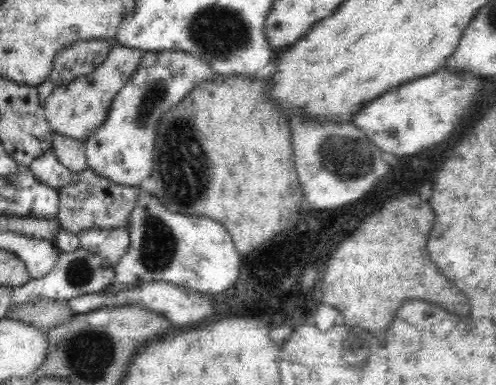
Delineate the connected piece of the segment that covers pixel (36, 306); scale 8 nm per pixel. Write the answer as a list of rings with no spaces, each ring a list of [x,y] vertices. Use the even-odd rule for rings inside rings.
[[[32,297],[21,305],[10,305],[5,318],[28,323],[40,332],[47,333],[53,326],[65,323],[74,315],[68,301]]]

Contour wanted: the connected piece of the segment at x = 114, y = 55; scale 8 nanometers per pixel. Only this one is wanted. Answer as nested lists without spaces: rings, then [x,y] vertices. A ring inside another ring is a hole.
[[[116,44],[112,46],[106,60],[90,74],[77,76],[66,86],[58,86],[45,100],[44,110],[49,127],[56,134],[84,141],[88,134],[102,126],[108,116],[108,108],[114,96],[120,92],[124,83],[139,70],[144,51]]]

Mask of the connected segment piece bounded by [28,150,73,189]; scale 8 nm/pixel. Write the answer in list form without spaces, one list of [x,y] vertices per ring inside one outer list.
[[[52,150],[33,160],[28,167],[36,180],[54,189],[68,184],[73,174],[68,167],[58,161],[58,157],[54,155]]]

